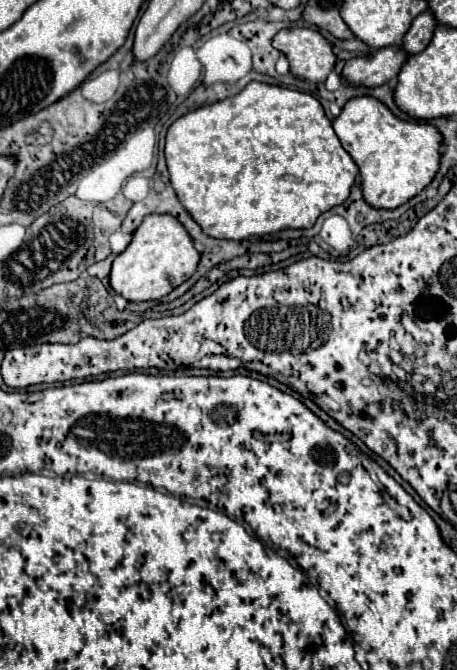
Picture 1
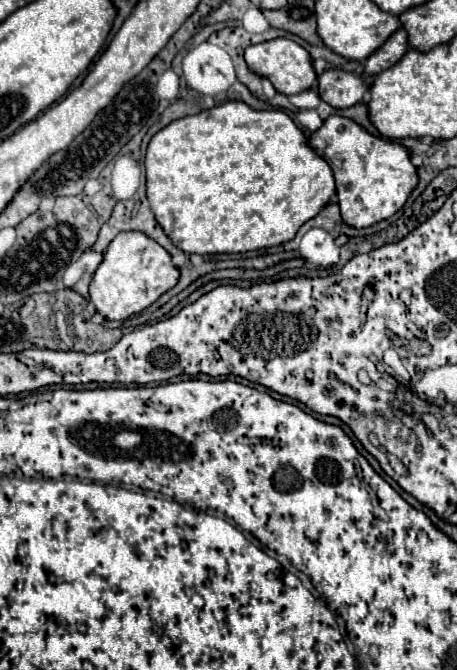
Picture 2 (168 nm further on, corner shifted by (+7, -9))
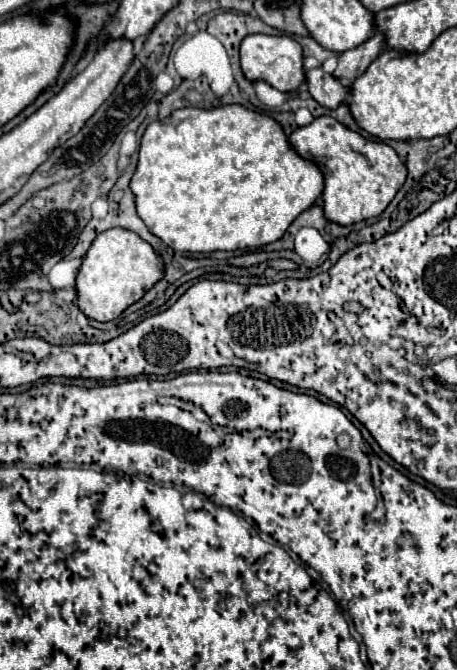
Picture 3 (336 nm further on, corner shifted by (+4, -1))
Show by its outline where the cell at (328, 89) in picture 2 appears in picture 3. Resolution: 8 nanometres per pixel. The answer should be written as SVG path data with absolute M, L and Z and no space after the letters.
M321 67L305 71L305 81L307 81L307 91L309 95L327 109L339 107L339 103L347 95L347 87L341 85L333 75L323 73Z

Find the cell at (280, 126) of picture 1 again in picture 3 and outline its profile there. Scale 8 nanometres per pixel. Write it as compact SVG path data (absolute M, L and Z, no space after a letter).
M241 105L209 111L187 107L147 125L129 189L135 195L137 215L167 247L189 253L211 253L263 247L281 239L297 215L319 199L323 175L319 175L315 163L307 163L291 151L281 125L269 115L249 111Z

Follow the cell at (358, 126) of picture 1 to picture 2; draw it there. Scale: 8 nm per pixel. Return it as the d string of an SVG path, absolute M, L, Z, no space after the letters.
M330 115L324 125L310 135L310 147L314 147L332 167L342 219L352 227L370 227L392 217L404 207L418 185L418 169L412 163L410 149L368 133L354 119Z

